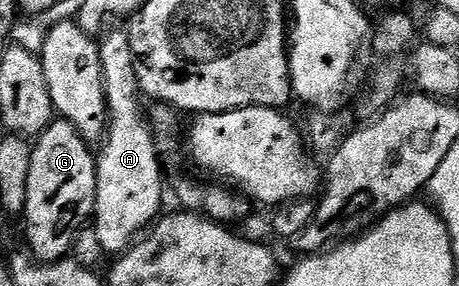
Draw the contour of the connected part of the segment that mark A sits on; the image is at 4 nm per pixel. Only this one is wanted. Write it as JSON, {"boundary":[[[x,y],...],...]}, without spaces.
{"boundary":[[[126,31],[109,33],[101,38],[98,46],[103,86],[106,88],[108,124],[104,136],[106,146],[96,153],[96,203],[92,228],[100,238],[103,254],[117,255],[124,252],[143,230],[153,225],[164,208],[162,165],[158,162],[160,150],[147,114],[144,109],[142,113],[142,105],[138,102],[140,90],[130,34]]]}

